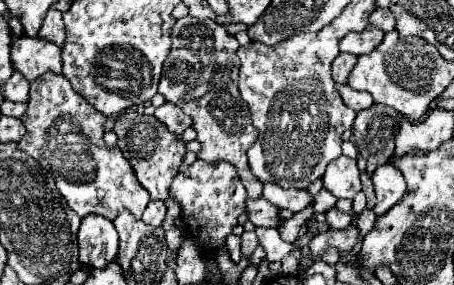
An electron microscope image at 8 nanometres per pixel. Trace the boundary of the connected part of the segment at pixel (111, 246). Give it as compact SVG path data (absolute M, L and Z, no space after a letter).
M102 216L82 218L78 230L80 262L90 268L104 268L118 254L118 234L110 220Z

